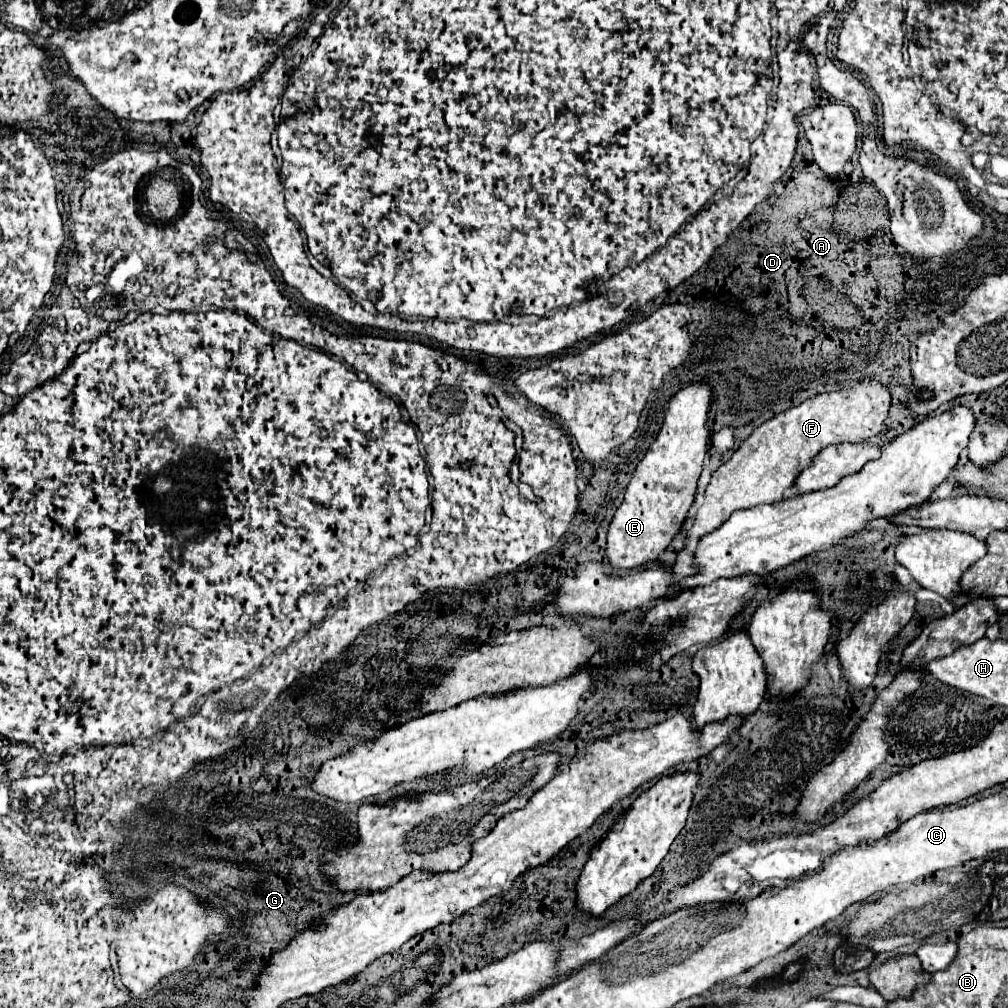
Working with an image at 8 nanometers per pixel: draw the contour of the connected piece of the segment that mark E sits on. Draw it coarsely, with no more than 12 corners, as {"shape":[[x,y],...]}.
{"shape":[[710,388],[670,400],[608,530],[614,570],[656,562],[708,452]]}

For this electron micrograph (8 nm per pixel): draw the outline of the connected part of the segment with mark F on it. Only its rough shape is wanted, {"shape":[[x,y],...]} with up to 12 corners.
{"shape":[[874,380],[808,398],[756,428],[712,472],[674,578],[702,536],[780,502],[822,448],[860,444],[888,416]]}

